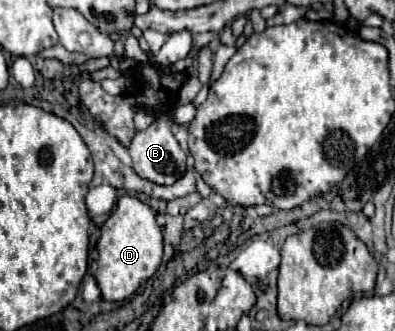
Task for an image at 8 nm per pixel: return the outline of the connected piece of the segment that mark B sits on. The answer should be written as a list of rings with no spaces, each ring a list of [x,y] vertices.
[[[156,119],[146,131],[140,131],[134,135],[132,145],[128,147],[128,153],[132,157],[134,171],[152,183],[170,185],[176,183],[186,173],[186,153],[180,149],[174,133],[172,133],[172,121],[170,119]]]

